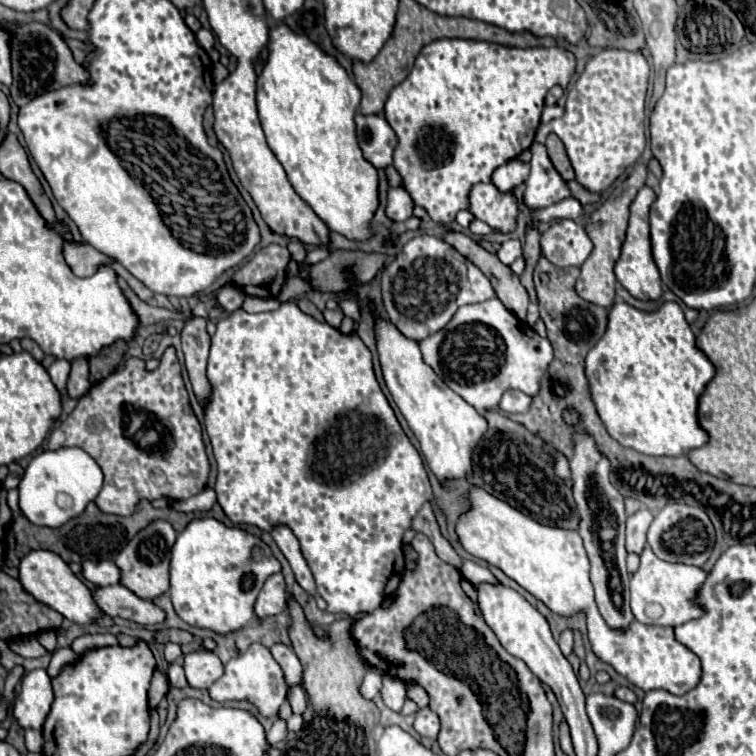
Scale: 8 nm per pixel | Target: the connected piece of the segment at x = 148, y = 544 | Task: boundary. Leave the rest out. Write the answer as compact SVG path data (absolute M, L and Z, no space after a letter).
M154 520L150 526L140 530L118 554L114 560L120 568L120 584L132 590L142 600L154 600L168 592L168 564L170 564L170 550L176 540L174 528L166 520Z

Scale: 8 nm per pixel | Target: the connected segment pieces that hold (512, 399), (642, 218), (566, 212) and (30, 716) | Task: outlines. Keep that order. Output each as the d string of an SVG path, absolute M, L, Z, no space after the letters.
M506 390L498 408L504 412L526 412L530 408L530 396L522 394L520 390Z
M642 186L634 198L634 202L630 204L630 220L628 220L628 230L626 230L626 240L622 244L622 252L620 258L616 260L614 272L618 282L634 296L640 300L658 300L662 294L662 284L660 284L660 274L658 268L652 260L652 252L650 252L650 232L648 232L648 210L654 202L656 194L650 186Z
M566 198L566 200L558 202L558 204L554 204L554 206L546 208L546 210L538 210L534 214L534 218L536 220L546 220L546 222L552 220L552 218L572 218L576 222L578 220L586 222L586 212L584 212L582 204L576 198Z
M32 670L22 678L22 688L12 706L12 716L24 730L40 730L52 700L54 692L46 670Z

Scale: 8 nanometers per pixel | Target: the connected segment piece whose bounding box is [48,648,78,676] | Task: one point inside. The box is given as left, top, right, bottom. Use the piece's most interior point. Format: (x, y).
(62, 656)

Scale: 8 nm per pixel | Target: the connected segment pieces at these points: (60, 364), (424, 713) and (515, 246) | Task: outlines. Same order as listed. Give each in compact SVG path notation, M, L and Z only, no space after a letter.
M54 360L52 366L48 368L48 374L50 374L50 378L52 378L52 382L56 384L58 390L62 390L66 386L68 372L70 372L70 362L68 360Z
M422 708L422 710L418 710L416 720L414 720L414 730L416 730L420 736L436 738L438 732L440 732L438 716L436 716L430 708Z
M506 240L498 250L498 258L506 266L510 266L520 256L522 256L522 242L520 240Z

